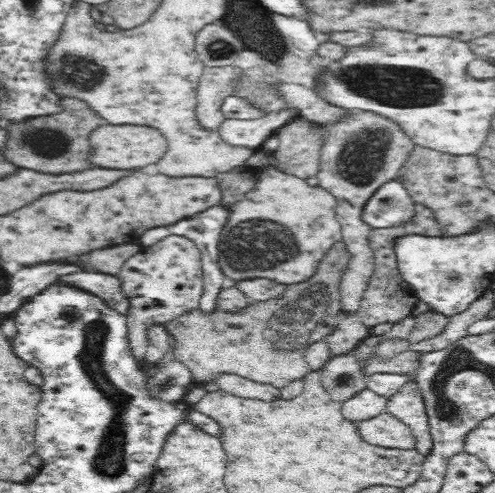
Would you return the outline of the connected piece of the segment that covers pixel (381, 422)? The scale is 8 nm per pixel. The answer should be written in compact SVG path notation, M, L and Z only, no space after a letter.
M382 413L368 420L354 421L364 442L382 448L412 450L415 440L411 430L391 414Z

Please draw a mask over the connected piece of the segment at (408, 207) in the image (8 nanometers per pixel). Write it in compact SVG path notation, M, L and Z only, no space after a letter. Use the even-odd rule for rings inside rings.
M390 179L370 196L360 217L371 230L405 227L415 220L415 206L402 181Z

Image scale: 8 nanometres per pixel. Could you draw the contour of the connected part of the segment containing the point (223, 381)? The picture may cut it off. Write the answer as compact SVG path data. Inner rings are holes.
M218 373L210 381L220 390L236 396L258 400L274 400L281 396L281 389L278 387L252 382L234 373Z

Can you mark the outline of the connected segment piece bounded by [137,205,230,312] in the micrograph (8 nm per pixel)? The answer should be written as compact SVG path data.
M217 205L204 210L204 212L198 212L194 216L180 220L175 224L149 229L137 240L141 247L147 247L163 240L166 236L177 235L184 236L196 244L201 252L204 277L204 294L202 294L202 300L200 300L200 310L206 312L216 310L216 297L222 288L221 283L224 275L219 264L219 242L222 230L227 222L227 216L230 216L230 211Z

